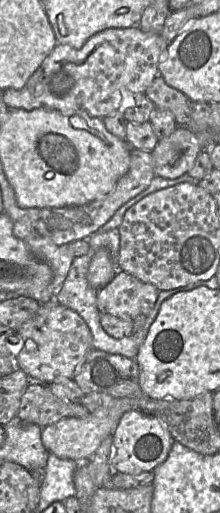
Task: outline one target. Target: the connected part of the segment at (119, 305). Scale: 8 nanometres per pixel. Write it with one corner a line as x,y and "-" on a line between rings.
117,270
112,281
98,290
97,307
101,314
110,314
121,318
135,319
139,315
147,316
155,306
159,289
150,283
145,283
136,277

